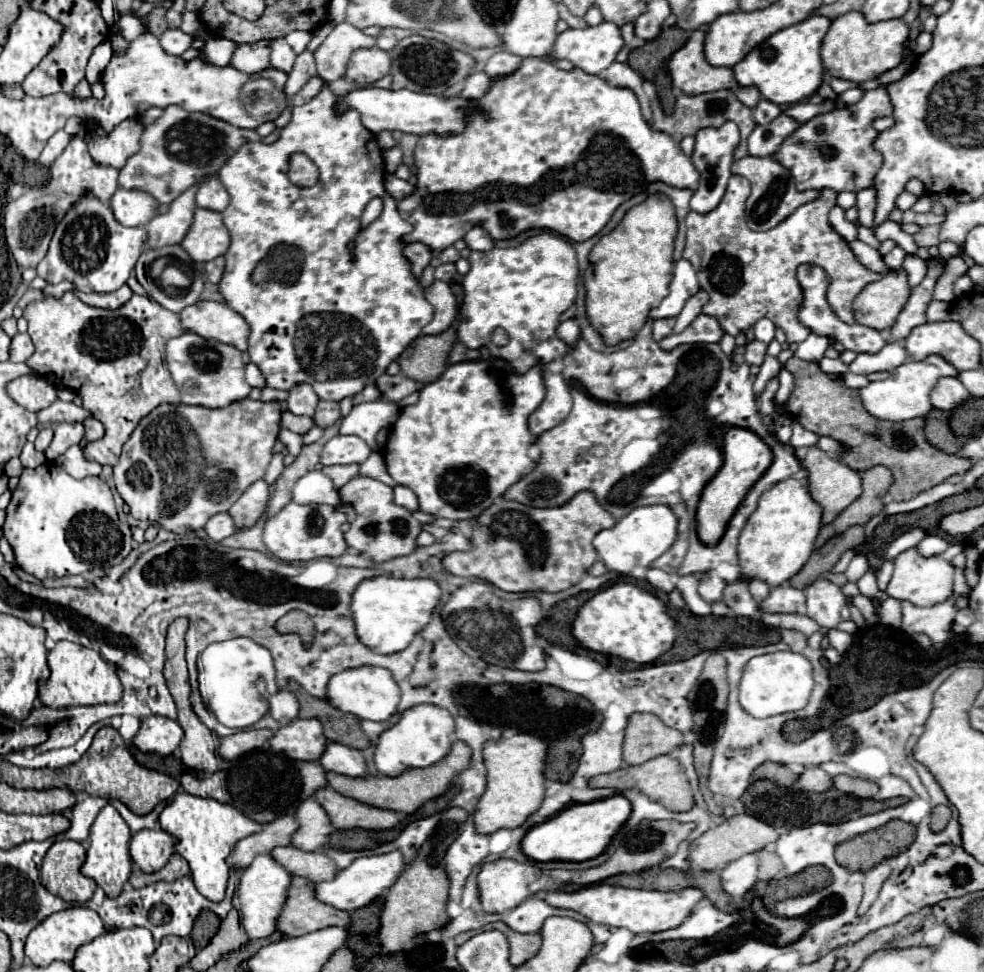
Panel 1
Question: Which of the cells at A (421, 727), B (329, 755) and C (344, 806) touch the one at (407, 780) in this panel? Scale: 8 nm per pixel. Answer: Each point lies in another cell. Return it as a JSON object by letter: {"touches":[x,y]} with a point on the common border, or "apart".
{"A":{"touches":[418,768]},"B":{"touches":[348,776]},"C":{"touches":[363,802]}}

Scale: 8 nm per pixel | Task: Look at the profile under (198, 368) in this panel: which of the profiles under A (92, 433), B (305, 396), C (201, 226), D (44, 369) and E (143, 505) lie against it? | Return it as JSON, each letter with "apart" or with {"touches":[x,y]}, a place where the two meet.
{"A":"apart","B":"apart","C":"apart","D":{"touches":[168,368]},"E":{"touches":[214,408]}}

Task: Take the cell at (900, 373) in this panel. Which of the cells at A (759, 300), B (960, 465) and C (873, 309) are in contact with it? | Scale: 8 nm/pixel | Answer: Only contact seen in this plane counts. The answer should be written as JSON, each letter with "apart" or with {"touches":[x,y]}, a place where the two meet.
{"A":"apart","B":{"touches":[880,418]},"C":"apart"}

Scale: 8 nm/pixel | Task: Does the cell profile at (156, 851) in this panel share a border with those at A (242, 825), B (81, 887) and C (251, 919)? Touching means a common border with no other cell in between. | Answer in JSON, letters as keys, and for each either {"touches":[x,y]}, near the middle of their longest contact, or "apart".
{"A":{"touches":[170,835]},"B":"apart","C":"apart"}

